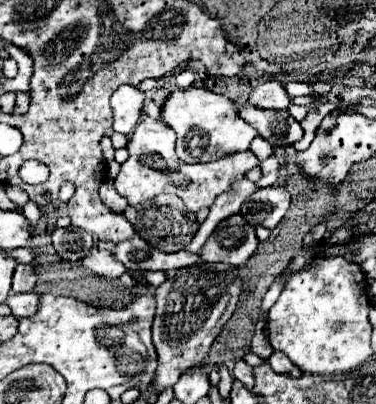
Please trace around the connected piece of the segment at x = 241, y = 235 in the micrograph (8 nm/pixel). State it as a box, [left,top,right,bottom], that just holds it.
[200,215,258,265]

